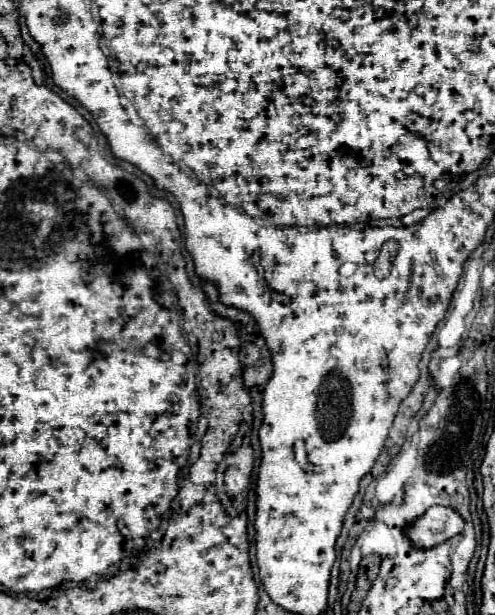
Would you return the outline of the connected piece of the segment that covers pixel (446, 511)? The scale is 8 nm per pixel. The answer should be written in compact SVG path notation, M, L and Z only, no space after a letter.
M433 506L407 530L407 534L413 544L431 548L445 542L447 538L453 538L455 534L461 534L463 528L465 520L457 510L447 506Z

